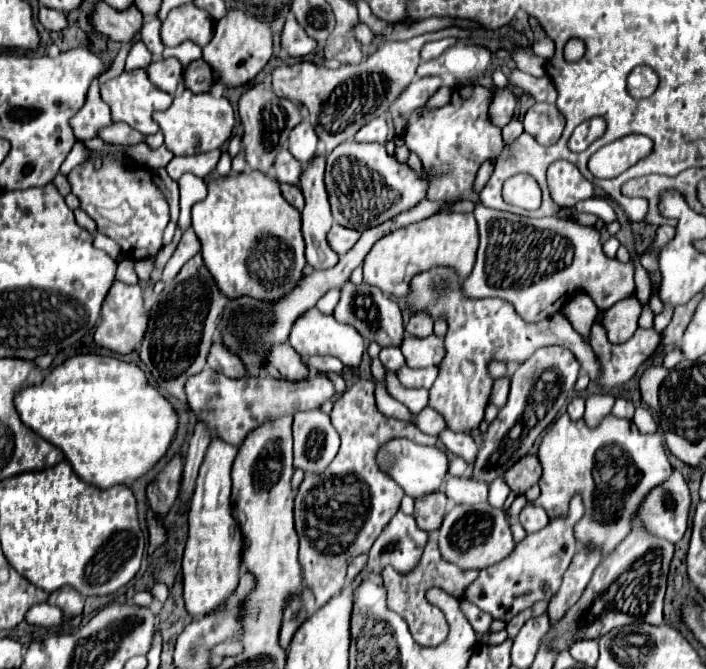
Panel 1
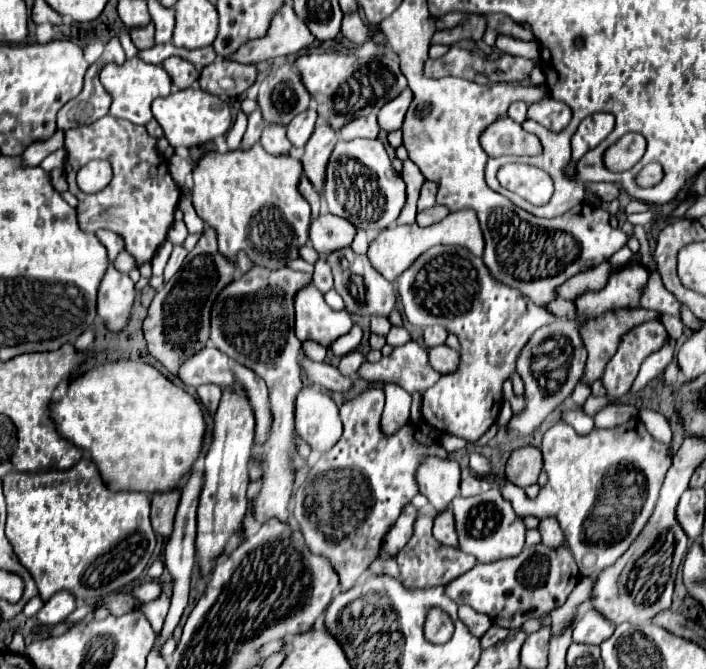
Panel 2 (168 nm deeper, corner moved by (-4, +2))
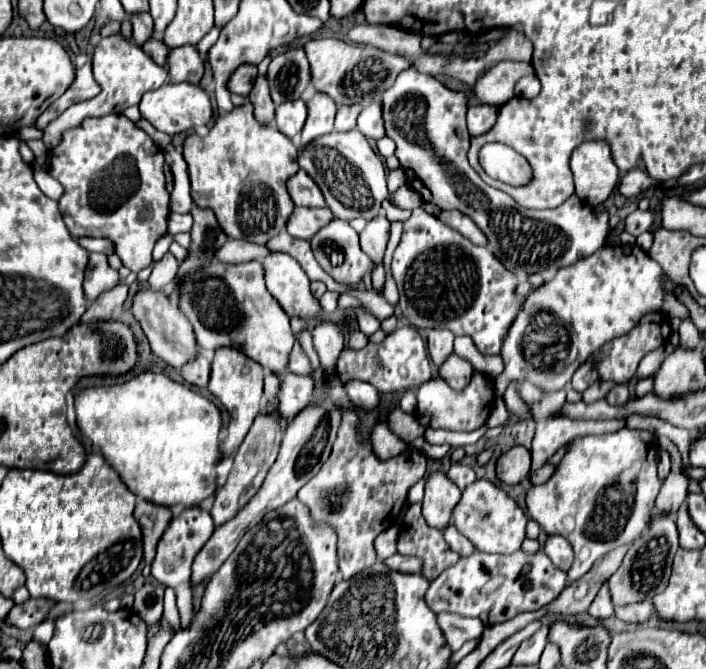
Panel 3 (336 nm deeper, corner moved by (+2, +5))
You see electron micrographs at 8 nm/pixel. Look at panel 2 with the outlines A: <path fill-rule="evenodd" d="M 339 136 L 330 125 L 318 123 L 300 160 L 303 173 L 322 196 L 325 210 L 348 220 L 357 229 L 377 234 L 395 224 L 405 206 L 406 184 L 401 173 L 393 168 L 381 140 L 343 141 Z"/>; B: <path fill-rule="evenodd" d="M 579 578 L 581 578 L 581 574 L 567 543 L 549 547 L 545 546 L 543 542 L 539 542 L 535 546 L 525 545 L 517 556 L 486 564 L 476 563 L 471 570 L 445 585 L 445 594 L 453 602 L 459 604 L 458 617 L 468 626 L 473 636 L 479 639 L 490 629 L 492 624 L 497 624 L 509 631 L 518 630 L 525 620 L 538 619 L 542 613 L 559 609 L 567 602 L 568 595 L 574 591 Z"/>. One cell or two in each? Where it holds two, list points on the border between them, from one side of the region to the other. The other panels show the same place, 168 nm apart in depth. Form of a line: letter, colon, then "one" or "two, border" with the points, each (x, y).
A: two, border (340, 140), (333, 148), (327, 161), (322, 196)
B: two, border (459, 605), (470, 605), (477, 611), (485, 613), (493, 623)

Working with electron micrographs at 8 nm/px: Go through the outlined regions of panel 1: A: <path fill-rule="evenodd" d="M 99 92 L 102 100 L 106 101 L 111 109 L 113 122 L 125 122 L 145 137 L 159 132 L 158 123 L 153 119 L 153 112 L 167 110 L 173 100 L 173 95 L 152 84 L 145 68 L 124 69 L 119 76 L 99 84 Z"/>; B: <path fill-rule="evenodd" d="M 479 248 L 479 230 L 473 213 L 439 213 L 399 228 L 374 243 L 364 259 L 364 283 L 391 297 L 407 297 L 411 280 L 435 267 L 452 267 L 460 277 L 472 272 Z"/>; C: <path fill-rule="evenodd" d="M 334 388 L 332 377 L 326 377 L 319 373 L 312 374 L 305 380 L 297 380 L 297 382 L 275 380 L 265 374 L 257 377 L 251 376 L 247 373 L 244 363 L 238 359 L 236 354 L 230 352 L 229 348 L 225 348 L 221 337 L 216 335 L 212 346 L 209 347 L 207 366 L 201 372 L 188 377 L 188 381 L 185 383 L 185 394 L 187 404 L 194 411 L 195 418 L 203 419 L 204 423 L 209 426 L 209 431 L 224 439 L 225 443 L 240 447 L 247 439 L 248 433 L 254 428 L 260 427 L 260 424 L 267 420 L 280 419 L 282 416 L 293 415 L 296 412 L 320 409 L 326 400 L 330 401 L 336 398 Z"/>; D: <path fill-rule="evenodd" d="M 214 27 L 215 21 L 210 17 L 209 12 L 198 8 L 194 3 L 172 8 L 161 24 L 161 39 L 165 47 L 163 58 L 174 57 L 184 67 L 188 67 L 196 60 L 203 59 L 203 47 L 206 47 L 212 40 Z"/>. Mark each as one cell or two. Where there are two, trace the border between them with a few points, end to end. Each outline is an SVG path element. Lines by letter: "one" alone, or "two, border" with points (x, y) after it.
A: one
B: one
C: two, border (207, 366), (235, 378), (243, 377), (247, 373)
D: two, border (165, 47), (175, 46), (184, 40), (191, 40), (202, 47)

